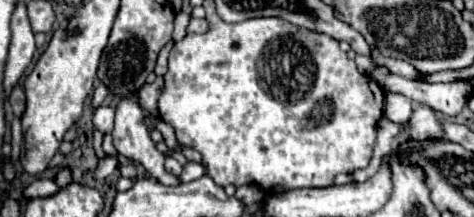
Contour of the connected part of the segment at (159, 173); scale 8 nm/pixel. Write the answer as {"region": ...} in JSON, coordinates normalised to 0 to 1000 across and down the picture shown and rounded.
{"region":[[[257,456],[245,502],[245,576],[236,604],[241,677],[253,714],[283,733],[342,853],[376,853],[380,825],[346,779],[346,714],[325,677],[312,594],[304,585],[304,512],[283,456]]]}

